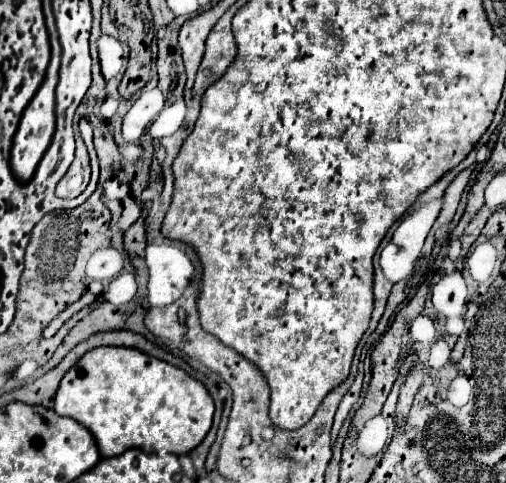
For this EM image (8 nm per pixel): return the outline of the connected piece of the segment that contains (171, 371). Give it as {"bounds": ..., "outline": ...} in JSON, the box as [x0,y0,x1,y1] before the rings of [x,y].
{"bounds":[54,346,214,458],"outline":[[[102,346],[86,352],[78,364],[66,372],[54,398],[54,410],[60,416],[68,416],[84,424],[96,438],[104,458],[120,456],[130,448],[140,448],[148,454],[170,452],[179,457],[194,450],[208,434],[214,416],[214,400],[202,382],[164,360],[146,356],[136,348]]]}

